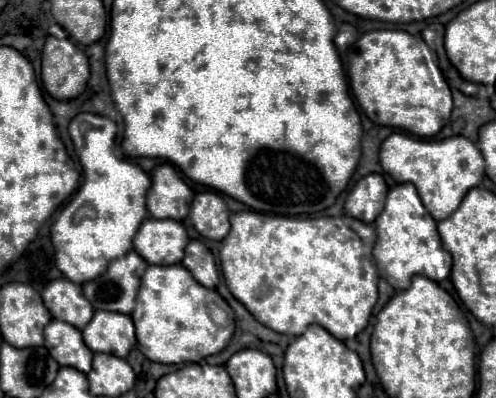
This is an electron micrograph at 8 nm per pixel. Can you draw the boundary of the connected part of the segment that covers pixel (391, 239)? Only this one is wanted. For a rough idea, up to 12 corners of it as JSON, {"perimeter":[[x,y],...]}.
{"perimeter":[[413,183],[389,189],[375,219],[379,276],[407,289],[443,281],[451,253]]}

